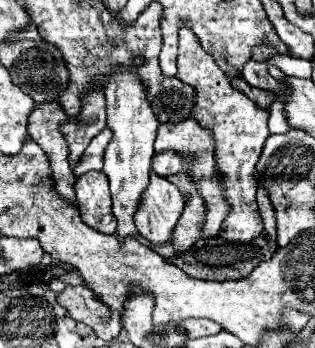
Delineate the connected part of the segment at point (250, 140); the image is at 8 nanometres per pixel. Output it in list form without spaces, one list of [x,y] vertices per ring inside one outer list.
[[[190,28],[180,30],[180,52],[178,52],[178,80],[194,86],[194,108],[192,118],[196,118],[202,128],[212,132],[216,142],[216,172],[220,174],[224,196],[230,204],[230,212],[224,218],[220,236],[228,242],[252,242],[262,232],[262,218],[256,204],[256,178],[254,166],[260,158],[264,140],[268,132],[270,112],[258,108],[248,96],[232,88],[228,76],[218,68],[214,58],[204,52],[196,34]]]

